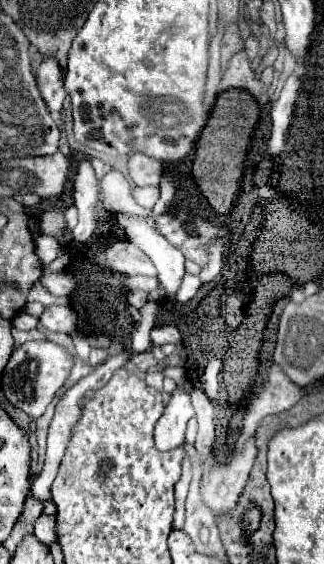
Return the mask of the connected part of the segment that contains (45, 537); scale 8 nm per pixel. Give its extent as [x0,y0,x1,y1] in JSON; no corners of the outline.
[33,516,57,546]

